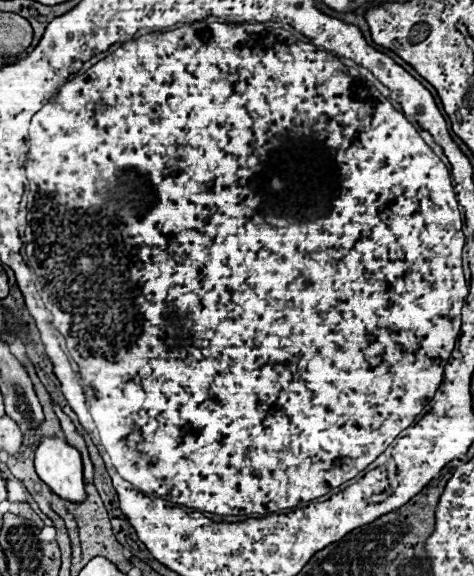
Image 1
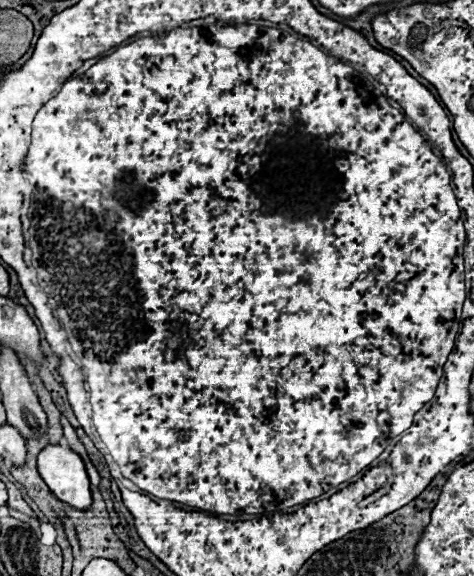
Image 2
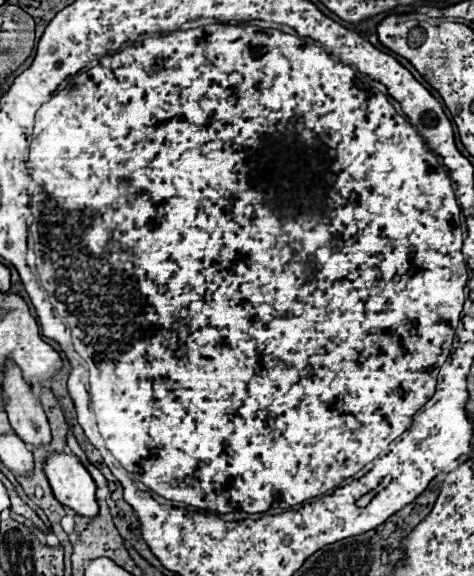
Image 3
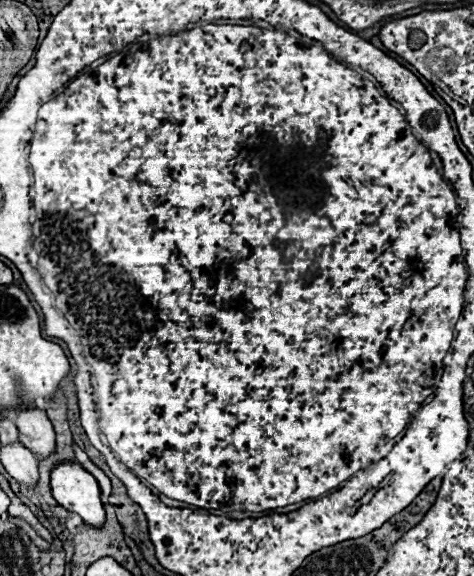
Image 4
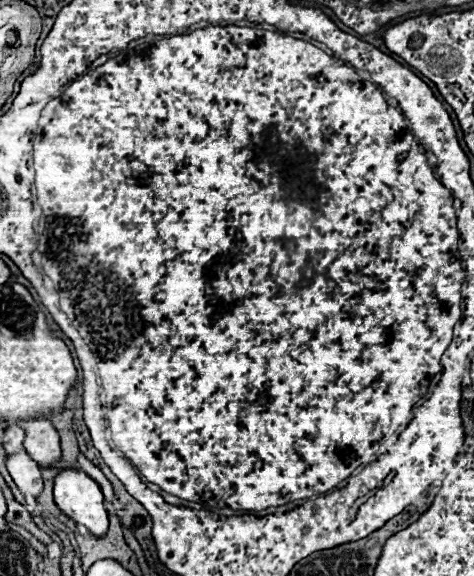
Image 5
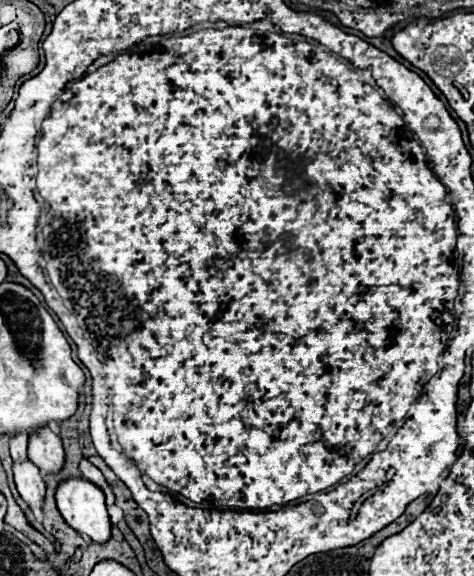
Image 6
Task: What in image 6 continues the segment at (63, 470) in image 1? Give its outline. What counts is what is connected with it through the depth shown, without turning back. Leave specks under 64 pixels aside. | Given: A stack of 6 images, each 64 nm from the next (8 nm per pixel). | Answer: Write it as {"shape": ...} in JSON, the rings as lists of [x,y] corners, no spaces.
{"shape":[[[68,478],[64,480],[58,490],[56,490],[56,504],[58,510],[62,512],[66,524],[70,528],[74,528],[78,534],[88,536],[90,540],[104,544],[110,540],[110,516],[106,512],[106,502],[104,502],[104,492],[94,486],[92,482],[84,480],[84,478]]]}

